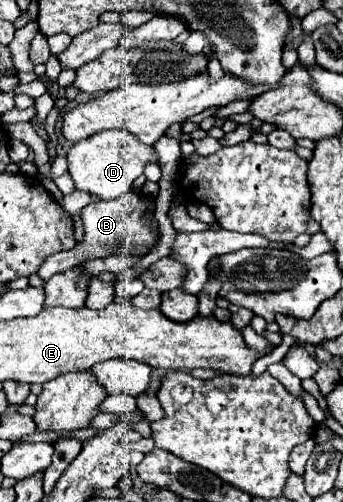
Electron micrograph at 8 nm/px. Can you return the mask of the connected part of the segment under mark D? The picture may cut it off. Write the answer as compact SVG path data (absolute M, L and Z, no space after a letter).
M128 129L100 131L100 133L92 135L92 137L86 137L84 141L78 141L76 145L72 145L72 147L68 149L66 159L68 159L68 173L70 173L70 177L72 177L74 185L76 185L76 189L88 191L88 193L92 193L92 195L96 195L96 197L100 197L100 199L104 199L104 201L106 201L106 199L120 197L122 193L130 191L130 187L132 187L134 181L144 173L144 167L146 167L150 161L154 161L154 163L160 165L156 149L154 149L152 145L144 145L144 143L142 143L134 133L130 133Z

